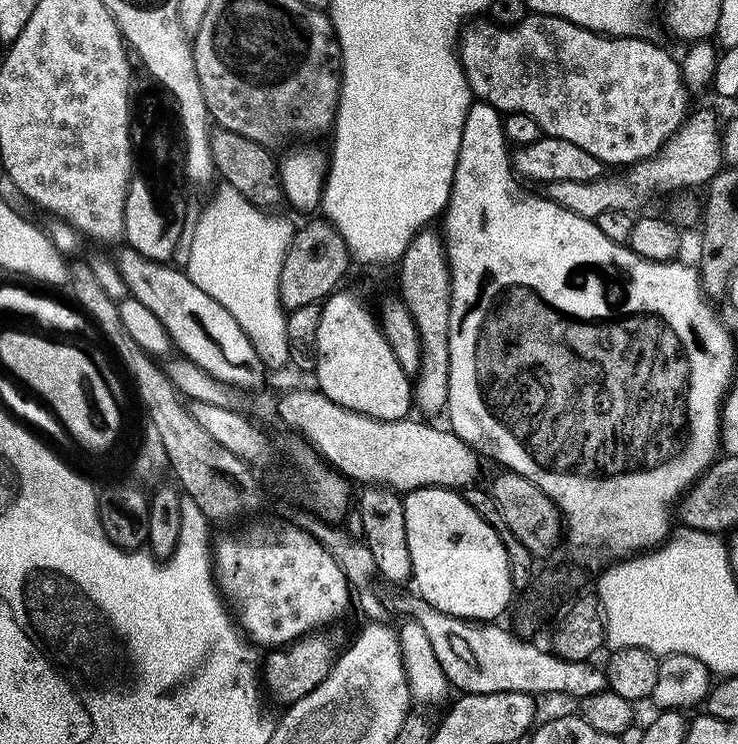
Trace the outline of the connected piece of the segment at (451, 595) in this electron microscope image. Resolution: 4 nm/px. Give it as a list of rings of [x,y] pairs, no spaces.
[[[450,488],[414,489],[403,497],[406,514],[406,538],[410,546],[412,580],[418,596],[430,606],[444,611],[446,615],[469,621],[495,621],[508,608],[514,589],[510,578],[510,566],[506,550],[494,534],[494,530],[464,501],[459,491]]]

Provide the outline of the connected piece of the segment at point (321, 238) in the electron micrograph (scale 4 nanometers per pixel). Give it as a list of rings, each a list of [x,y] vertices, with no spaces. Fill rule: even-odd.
[[[312,220],[293,233],[291,246],[283,260],[279,275],[279,298],[281,307],[292,311],[304,305],[317,304],[332,294],[343,278],[350,257],[345,240],[327,220]]]

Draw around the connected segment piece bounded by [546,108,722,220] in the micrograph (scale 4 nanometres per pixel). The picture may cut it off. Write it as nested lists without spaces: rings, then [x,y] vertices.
[[[704,108],[701,112],[695,112],[685,119],[678,131],[649,160],[639,160],[637,164],[631,165],[625,171],[628,173],[624,177],[609,175],[594,182],[550,182],[546,185],[548,199],[570,210],[570,214],[596,220],[598,214],[603,214],[606,210],[635,213],[636,207],[655,192],[675,193],[677,190],[692,190],[688,188],[696,188],[699,184],[700,187],[707,186],[722,167],[722,132],[718,124],[716,128],[716,116],[710,109]]]

